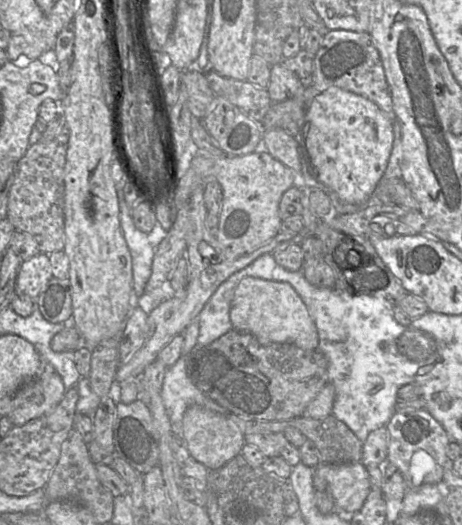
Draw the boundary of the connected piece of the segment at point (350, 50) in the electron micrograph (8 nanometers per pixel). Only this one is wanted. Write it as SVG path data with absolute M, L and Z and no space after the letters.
M327 31L314 57L313 73L307 86L320 93L330 87L338 87L362 95L378 105L391 121L397 119L380 54L369 32Z

